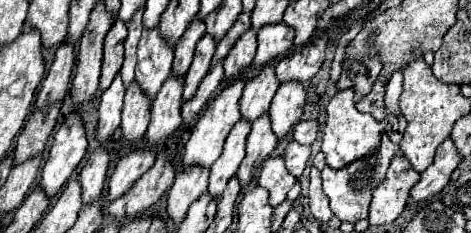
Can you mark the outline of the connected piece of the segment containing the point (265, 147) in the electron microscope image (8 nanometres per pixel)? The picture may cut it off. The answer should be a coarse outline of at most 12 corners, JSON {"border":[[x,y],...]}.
{"border":[[268,115],[252,123],[246,157],[236,173],[242,187],[274,151],[278,139]]}

